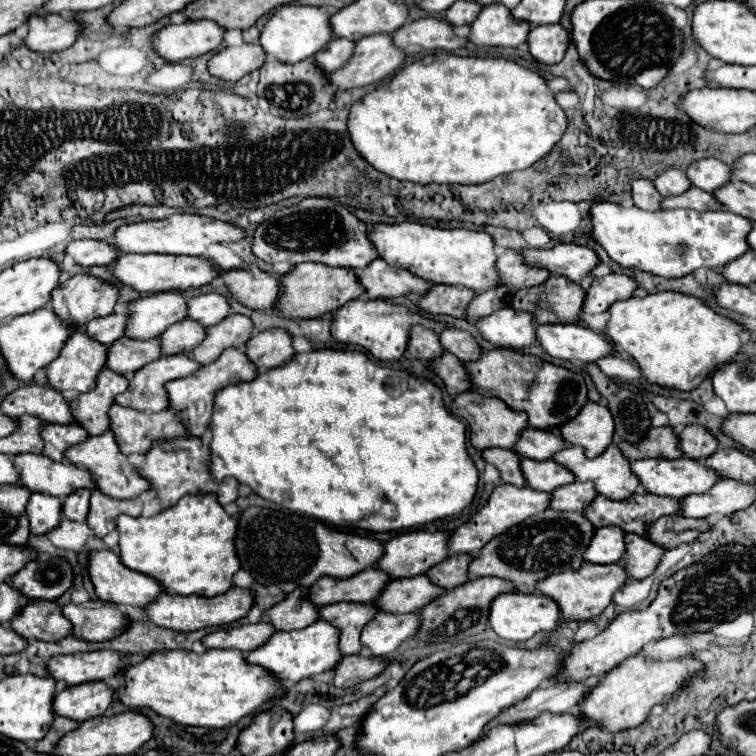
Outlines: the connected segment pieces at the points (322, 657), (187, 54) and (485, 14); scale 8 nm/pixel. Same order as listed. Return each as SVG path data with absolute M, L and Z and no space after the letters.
M319 619L305 629L277 631L265 645L247 653L247 661L269 669L283 681L289 679L291 683L297 683L301 679L307 679L307 677L313 677L313 675L319 675L323 671L337 667L337 661L343 657L339 649L339 637L341 633L337 631L337 627Z
M185 21L153 33L151 45L161 59L179 63L215 51L223 41L223 33L225 31L213 21Z
M485 5L471 23L469 41L477 47L517 47L525 43L529 23L517 21L503 5Z

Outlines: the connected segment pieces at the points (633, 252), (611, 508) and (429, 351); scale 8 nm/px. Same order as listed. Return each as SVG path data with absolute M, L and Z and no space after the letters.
M595 201L591 207L593 229L589 235L599 241L609 257L623 267L651 271L661 277L685 277L693 269L723 269L727 263L749 251L745 235L753 229L749 219L741 219L731 211L641 211L639 207L621 207L619 203Z
M635 493L629 499L615 501L595 497L595 501L583 511L583 515L595 525L595 527L607 527L617 525L625 533L637 533L647 537L647 527L655 523L663 515L677 513L677 499L665 499L661 495L649 495Z
M415 327L411 331L411 339L409 339L409 355L421 361L433 361L437 357L441 357L443 347L439 343L439 335L433 331L427 331L423 327Z

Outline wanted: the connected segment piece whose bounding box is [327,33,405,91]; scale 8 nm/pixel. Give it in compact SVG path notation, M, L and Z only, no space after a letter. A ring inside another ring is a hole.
M369 35L355 43L349 63L329 73L327 79L339 91L375 85L387 75L393 75L403 59L405 53L391 43L391 35Z

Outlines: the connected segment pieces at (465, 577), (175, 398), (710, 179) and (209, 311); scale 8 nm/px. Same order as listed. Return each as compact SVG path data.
M475 553L449 555L443 563L431 567L431 571L427 571L427 575L431 577L433 583L437 583L445 589L459 587L469 581L469 563L473 557L477 557L477 555Z
M225 349L217 361L199 367L193 375L187 375L183 379L175 379L171 383L167 383L167 393L169 393L169 407L181 411L183 415L183 423L189 429L191 435L201 437L201 433L205 431L205 427L209 425L209 419L213 415L213 397L217 395L217 391L221 391L223 387L231 385L231 383L243 383L243 381L251 381L257 377L257 367L253 367L253 363L249 363L249 359L245 359L245 353L239 349Z
M701 159L697 163L691 163L687 167L687 177L691 183L703 191L717 191L717 187L723 187L731 181L731 167L721 163L719 159Z
M205 293L205 295L189 299L187 317L199 321L205 327L213 327L221 323L221 319L225 319L229 313L231 313L231 305L225 295Z

